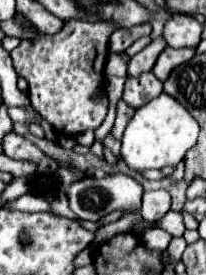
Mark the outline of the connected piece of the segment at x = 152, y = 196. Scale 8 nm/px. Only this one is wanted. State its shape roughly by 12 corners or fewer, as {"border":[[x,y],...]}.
{"border":[[167,190],[143,194],[141,216],[161,220],[171,210]]}

